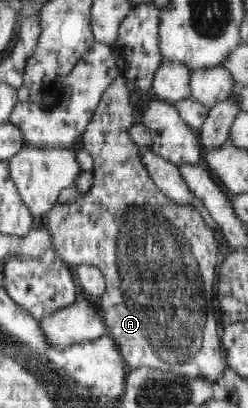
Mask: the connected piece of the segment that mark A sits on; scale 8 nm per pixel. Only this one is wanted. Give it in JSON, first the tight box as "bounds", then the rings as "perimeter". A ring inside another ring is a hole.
{"bounds":[45,73,226,389],"perimeter":[[[121,73],[117,75],[117,79],[111,83],[111,85],[105,90],[105,93],[101,96],[101,99],[99,100],[99,105],[97,106],[97,109],[94,111],[94,114],[91,116],[91,119],[89,120],[89,123],[87,124],[87,129],[84,130],[84,132],[81,135],[80,140],[83,142],[83,148],[89,152],[89,155],[93,158],[93,169],[92,173],[94,176],[94,186],[91,187],[91,192],[87,196],[79,196],[77,197],[77,200],[73,202],[73,205],[61,205],[57,203],[45,216],[45,223],[47,224],[47,231],[50,233],[51,239],[52,239],[52,248],[53,251],[56,252],[56,255],[59,256],[66,264],[68,265],[74,265],[74,264],[89,264],[94,267],[97,267],[101,274],[105,277],[105,284],[106,288],[104,291],[104,294],[100,296],[98,305],[101,305],[101,316],[103,317],[103,322],[105,325],[106,333],[109,336],[112,336],[114,341],[116,342],[116,346],[118,347],[119,353],[121,354],[121,357],[123,358],[123,361],[126,363],[127,367],[129,369],[132,368],[138,368],[141,366],[147,366],[150,368],[159,368],[159,371],[163,372],[173,372],[177,375],[184,375],[185,377],[194,377],[195,379],[206,379],[207,381],[212,381],[212,383],[220,384],[221,389],[221,377],[223,377],[223,371],[225,371],[225,365],[226,365],[226,356],[224,355],[224,350],[222,349],[222,342],[220,341],[220,334],[222,327],[220,327],[219,323],[219,313],[217,312],[217,305],[216,305],[216,281],[217,281],[217,249],[219,247],[217,246],[217,240],[215,240],[215,231],[209,228],[207,226],[207,223],[203,220],[203,217],[201,216],[201,213],[199,211],[195,211],[191,206],[189,207],[183,207],[177,205],[173,200],[170,200],[167,198],[155,185],[154,181],[149,178],[149,174],[147,174],[147,171],[143,169],[143,164],[141,164],[141,158],[139,158],[139,146],[135,145],[135,142],[133,142],[133,138],[129,137],[129,129],[131,127],[135,127],[135,113],[133,113],[133,106],[131,106],[131,101],[129,98],[131,97],[131,93],[129,92],[129,89],[125,85],[126,80],[122,76]]]}

